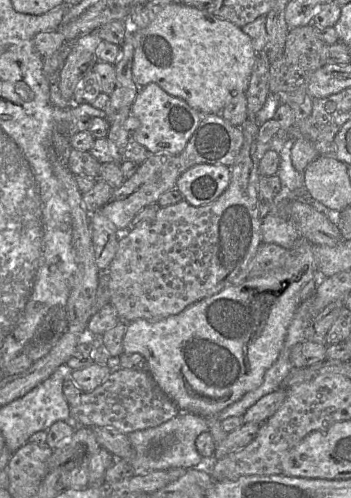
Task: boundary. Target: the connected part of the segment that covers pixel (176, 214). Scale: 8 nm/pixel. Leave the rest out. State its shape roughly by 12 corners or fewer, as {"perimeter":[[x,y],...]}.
{"perimeter":[[256,117],[229,185],[119,233],[120,321],[249,278],[262,243]]}

